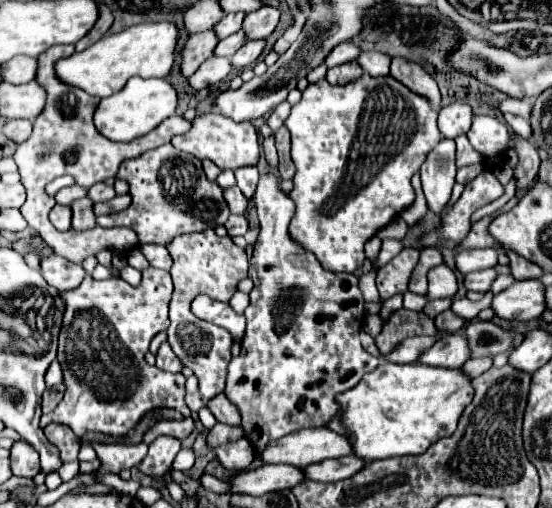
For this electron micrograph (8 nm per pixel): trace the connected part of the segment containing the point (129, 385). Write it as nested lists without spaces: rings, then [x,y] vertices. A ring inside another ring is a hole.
[[[153,266],[143,270],[139,286],[129,286],[121,278],[93,280],[87,276],[79,288],[63,292],[67,314],[63,316],[63,330],[59,334],[57,360],[63,366],[67,390],[57,408],[41,416],[41,428],[55,422],[69,426],[79,438],[91,430],[125,436],[153,408],[177,408],[183,416],[191,416],[183,402],[185,376],[163,372],[145,362],[149,342],[169,326],[167,306],[171,292],[173,282],[169,272]],[[75,350],[81,350],[81,354]]]

